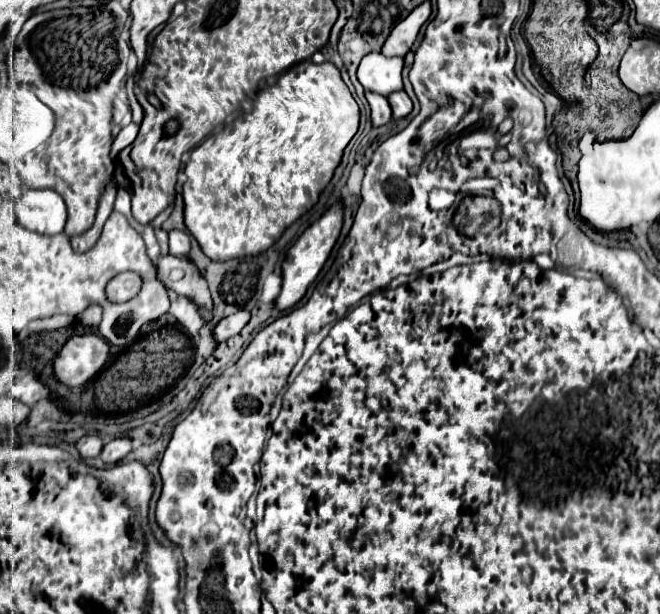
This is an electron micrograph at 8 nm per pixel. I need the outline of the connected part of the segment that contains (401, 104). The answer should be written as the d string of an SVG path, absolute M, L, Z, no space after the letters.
M404 90L392 92L392 94L388 96L388 102L390 102L390 108L392 108L392 118L394 118L394 120L408 116L410 110L412 110L412 100L408 98L408 94L406 94Z

